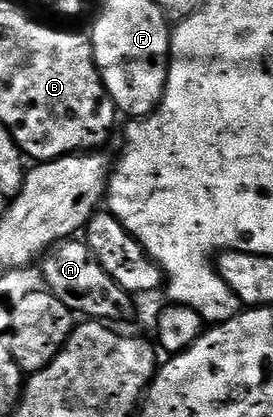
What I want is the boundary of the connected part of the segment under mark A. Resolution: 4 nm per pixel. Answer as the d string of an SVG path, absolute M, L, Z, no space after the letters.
M80 239L67 240L57 244L42 260L42 275L47 290L56 295L75 314L92 321L116 321L126 319L134 311L133 296L120 287L104 269Z

